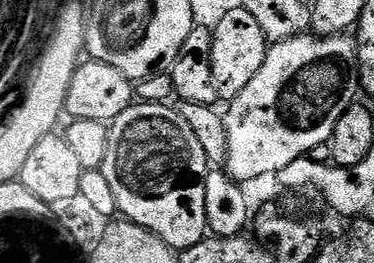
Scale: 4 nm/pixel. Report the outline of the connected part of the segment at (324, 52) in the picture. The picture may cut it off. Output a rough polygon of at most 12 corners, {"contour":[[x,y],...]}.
{"contour":[[357,41],[274,43],[228,101],[224,167],[276,177],[358,99]]}

